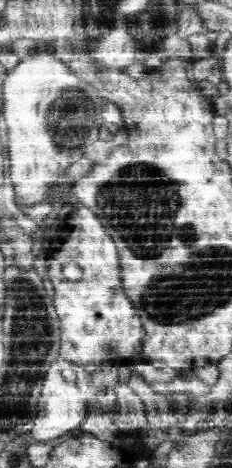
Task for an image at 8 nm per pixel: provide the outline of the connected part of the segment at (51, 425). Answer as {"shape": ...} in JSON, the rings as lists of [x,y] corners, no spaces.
{"shape":[[[59,354],[50,362],[44,380],[42,381],[41,395],[36,408],[36,420],[32,426],[32,437],[35,441],[44,442],[60,438],[69,431],[79,428],[85,420],[86,402],[94,399],[95,392],[102,387],[118,383],[117,365],[100,366],[92,375],[84,371],[82,365],[69,362]]]}

